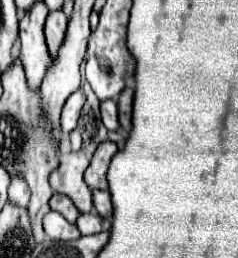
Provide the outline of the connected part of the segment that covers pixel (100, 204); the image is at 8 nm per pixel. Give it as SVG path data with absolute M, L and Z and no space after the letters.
M94 190L94 208L102 218L112 216L112 202L110 202L110 192L108 190Z

